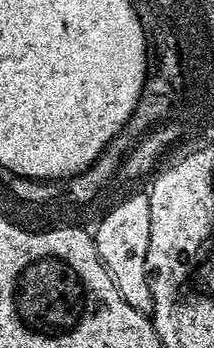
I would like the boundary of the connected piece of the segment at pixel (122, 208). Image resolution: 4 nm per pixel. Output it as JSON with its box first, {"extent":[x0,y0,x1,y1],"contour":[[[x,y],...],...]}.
{"extent":[95,193,153,313],"contour":[[[134,193],[121,203],[106,210],[96,224],[95,242],[97,252],[111,277],[111,281],[119,289],[123,301],[135,309],[149,313],[153,310],[151,285],[148,281],[147,245],[151,241],[151,217],[149,216],[149,196],[145,193]]]}

